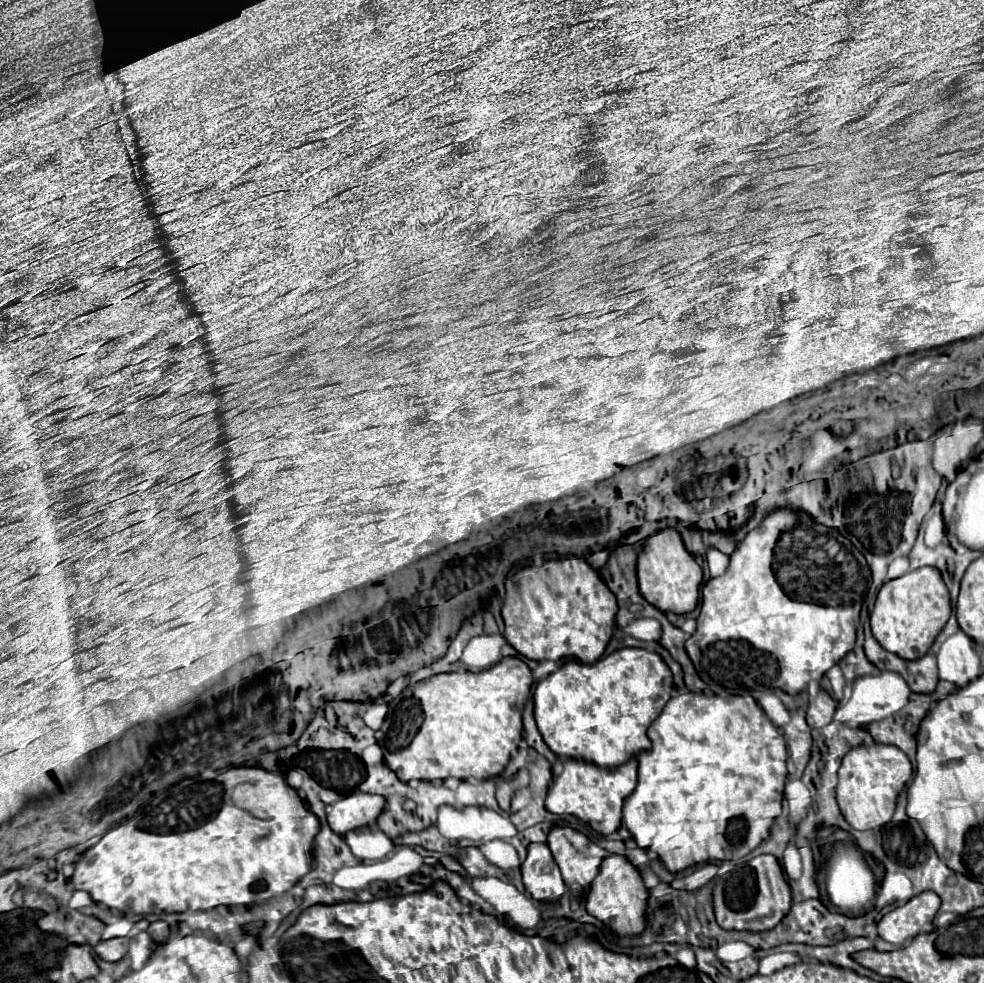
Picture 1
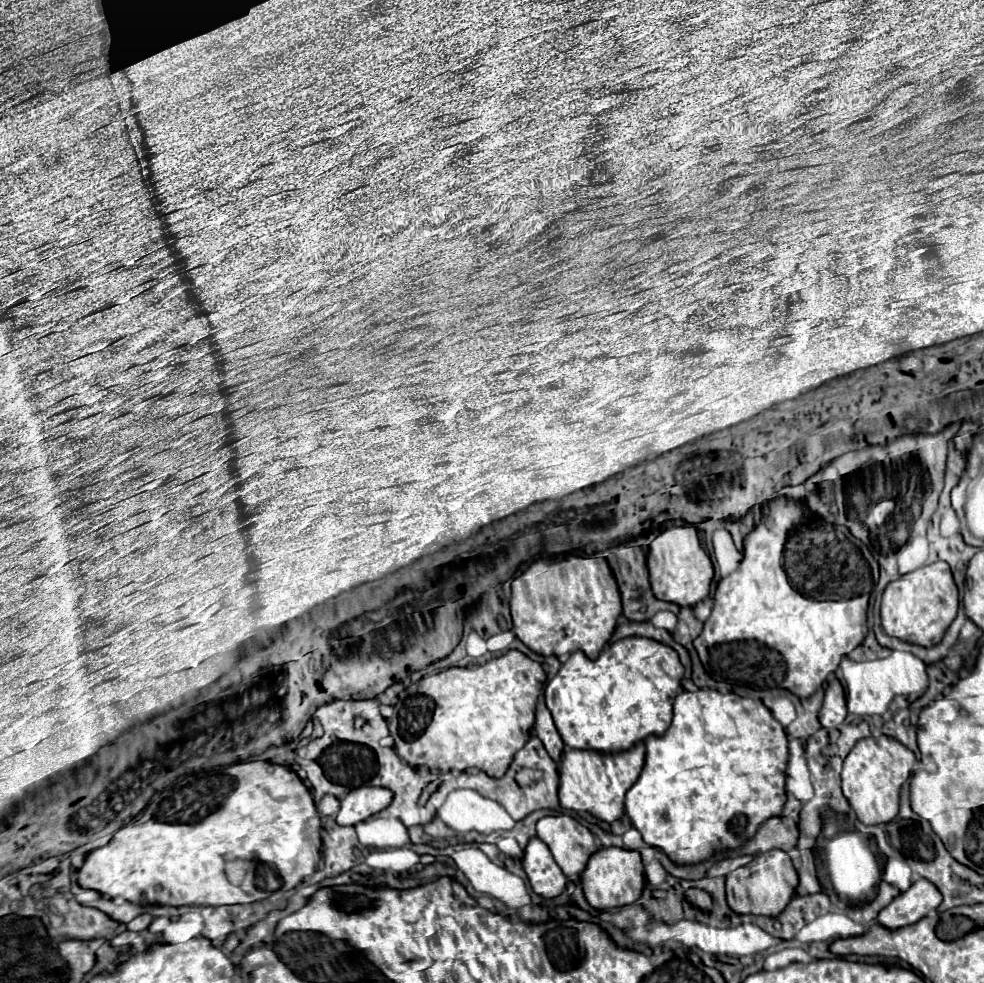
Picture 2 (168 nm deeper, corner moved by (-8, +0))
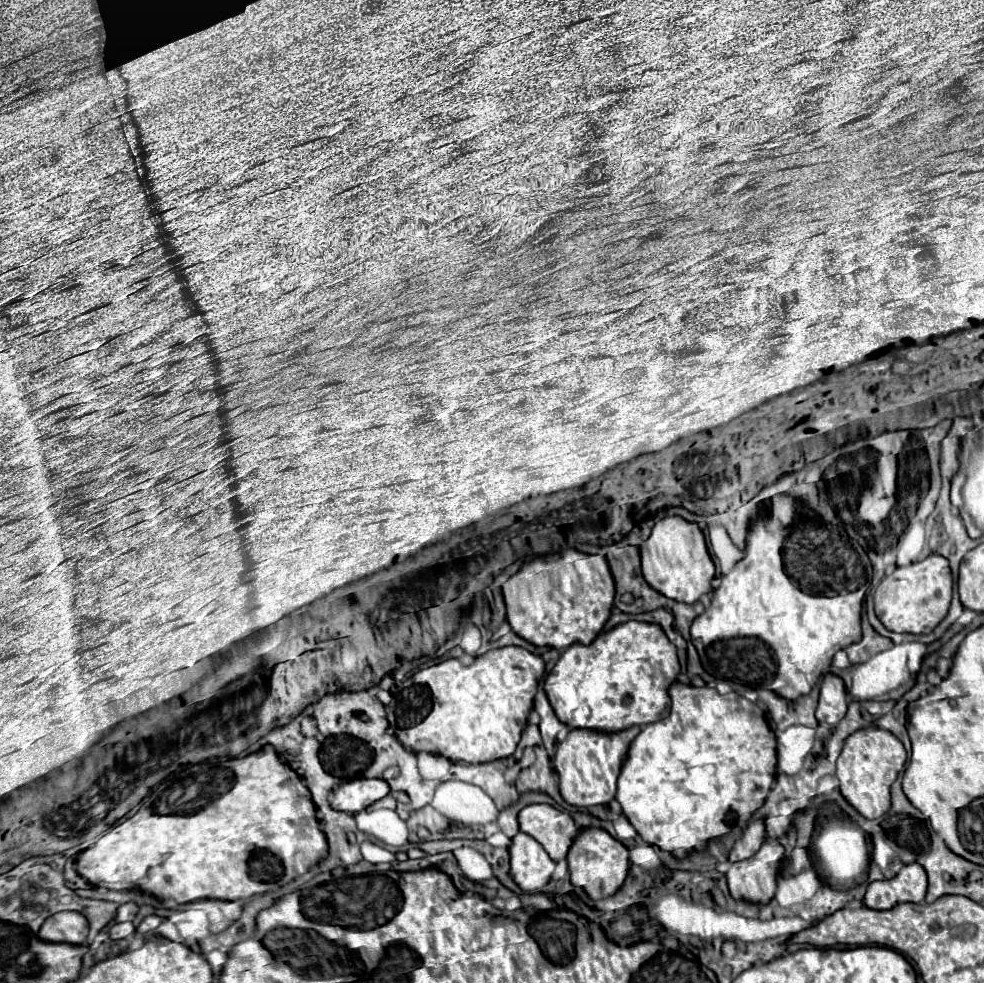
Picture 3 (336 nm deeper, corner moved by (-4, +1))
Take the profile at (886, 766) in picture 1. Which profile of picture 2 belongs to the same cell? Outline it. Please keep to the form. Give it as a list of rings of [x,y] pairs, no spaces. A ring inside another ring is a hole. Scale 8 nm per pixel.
[[[890,736],[864,738],[850,750],[842,768],[842,792],[862,824],[874,826],[896,818],[900,788],[912,776],[914,764],[914,752]]]

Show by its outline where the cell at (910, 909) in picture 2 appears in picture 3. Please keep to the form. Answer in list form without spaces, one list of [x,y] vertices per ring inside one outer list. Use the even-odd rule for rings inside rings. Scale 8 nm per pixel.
[[[918,863],[904,865],[892,879],[872,881],[864,895],[870,909],[890,909],[896,903],[922,903],[926,895],[926,871]]]

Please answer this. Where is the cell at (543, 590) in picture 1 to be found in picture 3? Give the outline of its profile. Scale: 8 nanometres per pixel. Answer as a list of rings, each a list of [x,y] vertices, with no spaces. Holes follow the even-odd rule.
[[[566,549],[558,559],[534,559],[526,563],[504,585],[504,601],[512,631],[534,645],[566,649],[572,643],[588,645],[610,617],[614,601],[614,581],[602,555],[586,555]],[[552,577],[578,577],[574,589],[560,589]]]

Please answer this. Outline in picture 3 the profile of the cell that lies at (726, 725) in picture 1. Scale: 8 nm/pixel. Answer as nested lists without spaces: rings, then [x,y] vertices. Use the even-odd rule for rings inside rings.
[[[675,682],[671,685],[669,691],[671,699],[670,711],[668,717],[664,719],[670,719],[672,721],[672,727],[660,727],[660,721],[656,723],[650,723],[650,725],[644,725],[644,729],[634,737],[634,741],[630,743],[630,749],[628,749],[628,755],[622,763],[622,769],[620,769],[620,775],[617,780],[617,792],[615,799],[622,805],[622,811],[624,815],[628,817],[628,821],[632,823],[632,827],[638,831],[638,835],[650,843],[650,845],[656,845],[660,847],[662,851],[672,853],[676,858],[685,857],[688,852],[691,853],[692,849],[696,851],[702,851],[704,847],[700,845],[706,845],[710,839],[716,839],[716,837],[722,837],[726,833],[732,833],[732,831],[742,831],[746,827],[746,823],[750,821],[752,813],[762,807],[770,787],[772,787],[772,781],[774,781],[774,775],[776,775],[776,737],[772,733],[772,729],[768,727],[768,721],[764,712],[754,703],[748,699],[740,696],[734,691],[727,694],[720,694],[715,688],[708,686],[695,687],[693,685],[684,685],[679,682]],[[672,731],[676,731],[676,755],[668,755],[668,751],[672,751],[672,747],[668,747],[668,743],[672,743]],[[672,759],[676,759],[676,775],[672,775]]]

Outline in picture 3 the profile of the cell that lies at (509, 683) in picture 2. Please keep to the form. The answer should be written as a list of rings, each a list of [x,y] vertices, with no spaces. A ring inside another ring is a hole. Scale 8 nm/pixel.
[[[514,645],[490,649],[470,665],[446,659],[416,671],[410,677],[412,685],[400,697],[394,697],[394,705],[386,705],[386,715],[394,735],[416,753],[426,751],[450,761],[488,763],[516,751],[542,675],[542,657]]]

